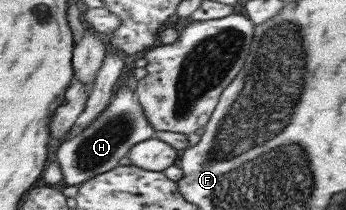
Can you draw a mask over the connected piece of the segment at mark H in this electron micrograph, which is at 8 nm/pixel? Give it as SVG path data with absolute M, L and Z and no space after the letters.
M126 82L118 89L112 104L102 116L82 130L81 134L76 134L59 146L55 162L60 166L65 184L78 187L95 176L120 167L120 160L128 158L134 146L155 138L155 135L156 129L146 117L135 89Z

